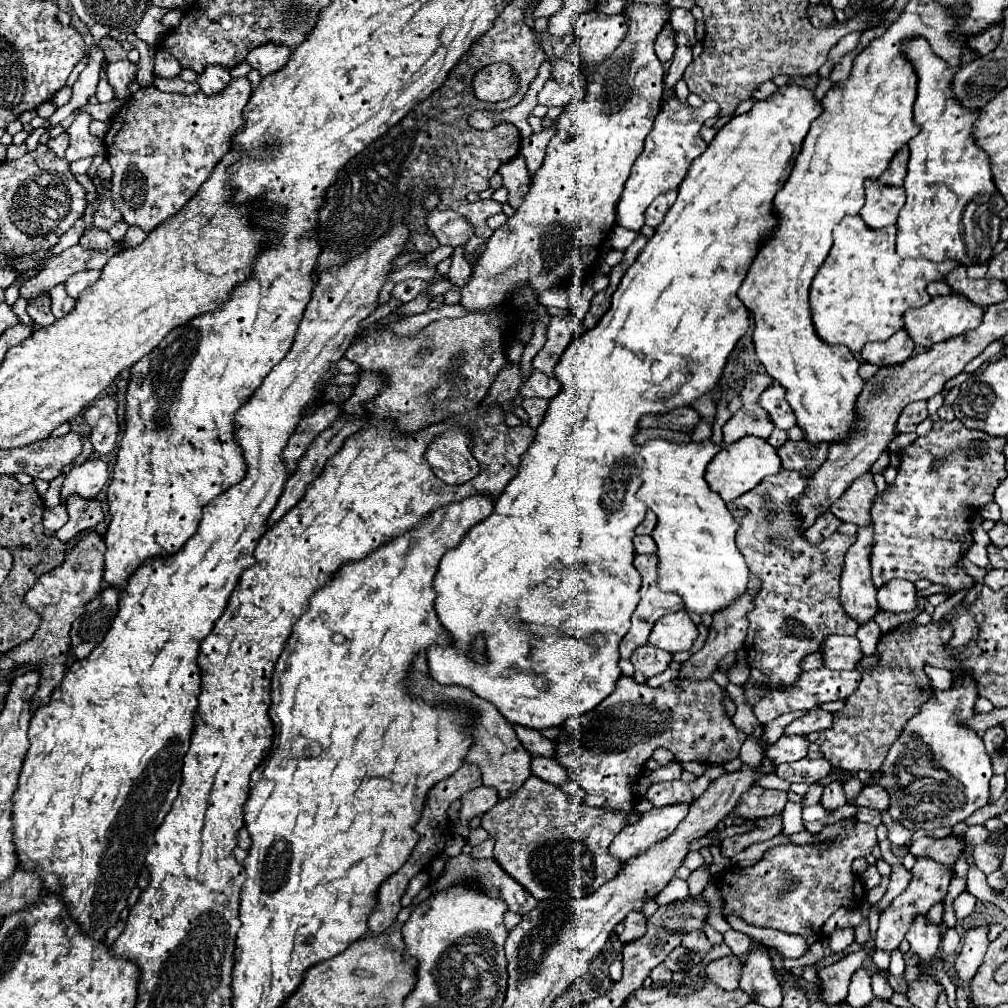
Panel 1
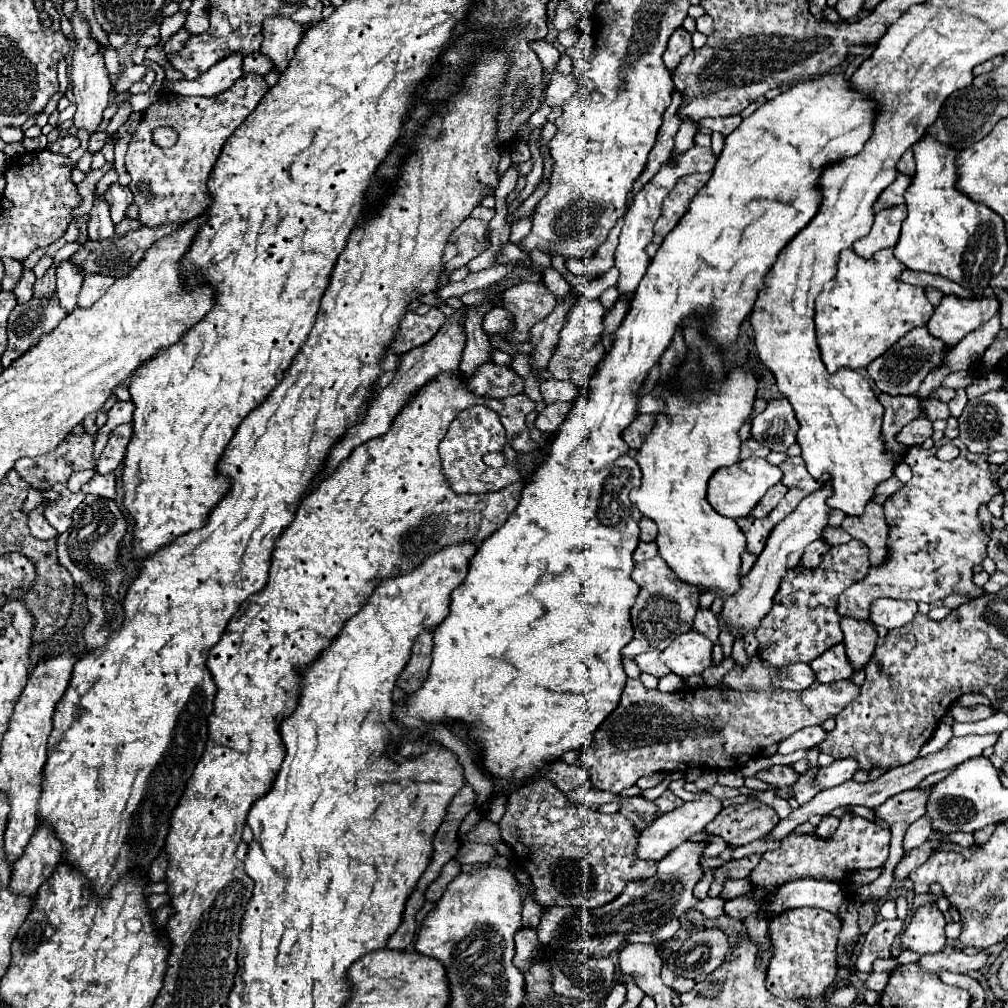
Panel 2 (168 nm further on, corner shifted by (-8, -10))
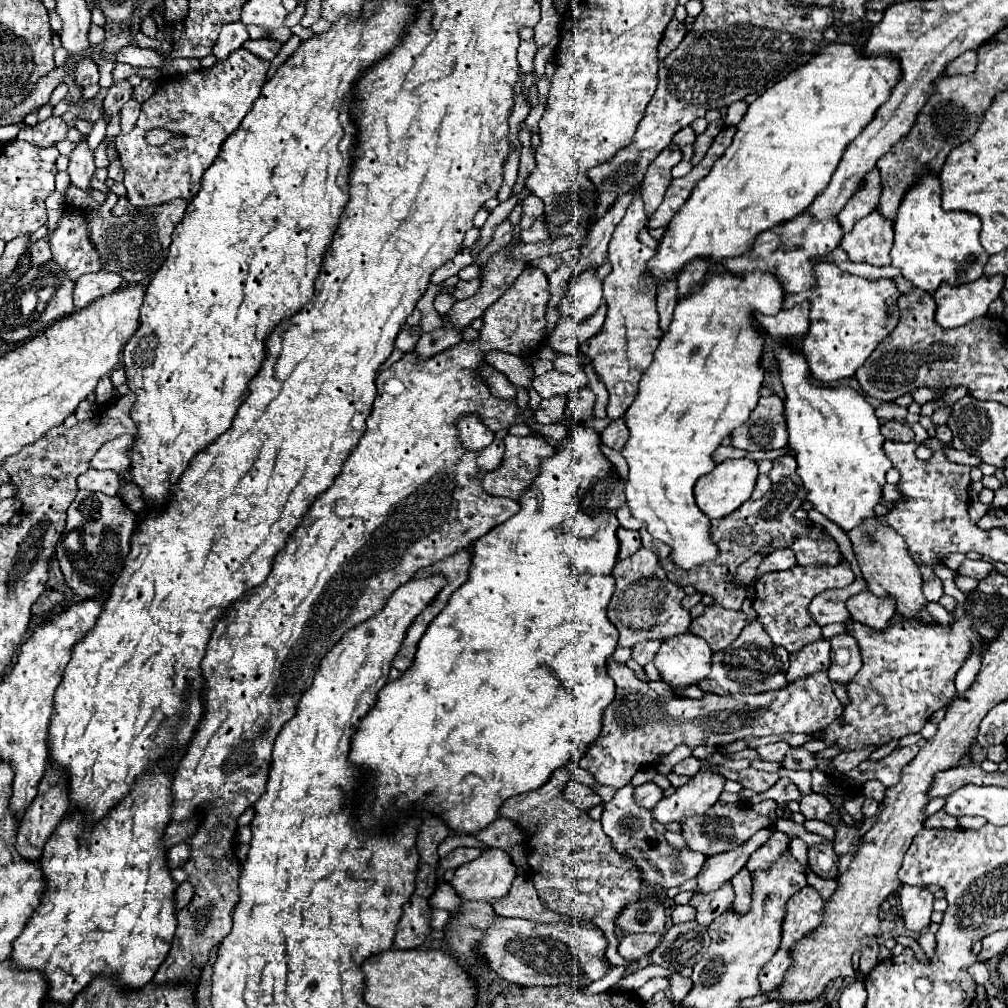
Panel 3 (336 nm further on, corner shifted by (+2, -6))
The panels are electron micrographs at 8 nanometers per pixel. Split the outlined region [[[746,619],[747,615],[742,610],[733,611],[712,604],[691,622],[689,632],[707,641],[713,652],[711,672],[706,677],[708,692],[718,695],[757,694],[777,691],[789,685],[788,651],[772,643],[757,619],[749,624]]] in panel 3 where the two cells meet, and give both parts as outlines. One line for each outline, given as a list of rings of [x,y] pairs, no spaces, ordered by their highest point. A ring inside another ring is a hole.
[[[709,605],[705,611],[691,622],[689,632],[702,637],[710,645],[712,652],[728,647],[740,636],[747,624],[747,615],[741,611],[722,608],[721,605]]]
[[[756,619],[746,624],[740,636],[721,651],[713,652],[711,672],[708,681],[708,692],[718,695],[757,694],[777,691],[789,685],[787,679],[790,668],[789,653],[783,647],[772,643],[770,637]]]

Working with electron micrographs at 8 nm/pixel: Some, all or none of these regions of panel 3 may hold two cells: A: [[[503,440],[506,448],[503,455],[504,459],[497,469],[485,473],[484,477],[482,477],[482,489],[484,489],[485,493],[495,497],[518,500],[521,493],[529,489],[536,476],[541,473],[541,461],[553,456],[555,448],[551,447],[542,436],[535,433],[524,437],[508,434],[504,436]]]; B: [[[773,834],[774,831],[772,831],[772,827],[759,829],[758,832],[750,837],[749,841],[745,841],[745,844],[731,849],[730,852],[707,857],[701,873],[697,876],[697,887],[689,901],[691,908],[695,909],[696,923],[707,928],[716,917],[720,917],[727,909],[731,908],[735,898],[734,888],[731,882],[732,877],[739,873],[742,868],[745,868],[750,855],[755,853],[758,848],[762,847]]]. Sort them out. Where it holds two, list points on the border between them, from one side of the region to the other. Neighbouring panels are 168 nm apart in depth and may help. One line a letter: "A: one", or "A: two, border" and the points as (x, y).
A: one
B: two, border (730, 881), (726, 881), (713, 891), (694, 891)

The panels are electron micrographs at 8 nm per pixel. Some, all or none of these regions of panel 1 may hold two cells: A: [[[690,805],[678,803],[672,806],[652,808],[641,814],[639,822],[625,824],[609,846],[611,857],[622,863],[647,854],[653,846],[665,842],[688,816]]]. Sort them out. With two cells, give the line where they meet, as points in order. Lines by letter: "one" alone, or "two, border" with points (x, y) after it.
A: one

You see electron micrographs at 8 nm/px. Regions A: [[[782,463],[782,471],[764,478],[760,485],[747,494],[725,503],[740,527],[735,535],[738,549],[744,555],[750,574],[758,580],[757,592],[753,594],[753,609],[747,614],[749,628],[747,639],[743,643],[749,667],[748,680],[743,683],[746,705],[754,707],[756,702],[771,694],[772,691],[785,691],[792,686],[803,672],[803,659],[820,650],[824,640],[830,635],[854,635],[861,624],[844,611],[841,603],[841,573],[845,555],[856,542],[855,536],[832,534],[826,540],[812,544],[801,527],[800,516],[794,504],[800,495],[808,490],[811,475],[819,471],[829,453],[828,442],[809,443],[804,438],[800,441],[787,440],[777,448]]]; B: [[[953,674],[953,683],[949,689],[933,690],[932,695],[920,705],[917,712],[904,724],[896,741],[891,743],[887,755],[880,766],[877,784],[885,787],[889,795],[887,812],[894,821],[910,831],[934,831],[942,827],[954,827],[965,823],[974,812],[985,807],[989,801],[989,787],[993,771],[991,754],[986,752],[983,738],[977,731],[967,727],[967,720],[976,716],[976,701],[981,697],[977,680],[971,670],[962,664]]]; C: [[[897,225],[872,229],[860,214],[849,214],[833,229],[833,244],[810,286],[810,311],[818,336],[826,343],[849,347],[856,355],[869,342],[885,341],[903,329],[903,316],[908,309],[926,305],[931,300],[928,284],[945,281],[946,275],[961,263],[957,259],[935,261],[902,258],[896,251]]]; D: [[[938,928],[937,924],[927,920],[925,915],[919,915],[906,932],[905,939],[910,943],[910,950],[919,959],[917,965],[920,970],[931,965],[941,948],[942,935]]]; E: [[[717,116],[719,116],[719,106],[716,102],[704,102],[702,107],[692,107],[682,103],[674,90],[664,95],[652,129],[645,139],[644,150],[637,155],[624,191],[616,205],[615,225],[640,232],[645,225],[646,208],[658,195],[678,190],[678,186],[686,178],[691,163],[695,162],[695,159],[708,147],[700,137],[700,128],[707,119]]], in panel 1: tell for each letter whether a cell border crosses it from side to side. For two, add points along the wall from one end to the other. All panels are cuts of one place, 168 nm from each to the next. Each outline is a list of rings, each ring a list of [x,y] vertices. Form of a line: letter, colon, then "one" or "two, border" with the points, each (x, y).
A: two, border (782, 468), (799, 470), (804, 475), (810, 476)
B: one
C: one
D: one
E: one

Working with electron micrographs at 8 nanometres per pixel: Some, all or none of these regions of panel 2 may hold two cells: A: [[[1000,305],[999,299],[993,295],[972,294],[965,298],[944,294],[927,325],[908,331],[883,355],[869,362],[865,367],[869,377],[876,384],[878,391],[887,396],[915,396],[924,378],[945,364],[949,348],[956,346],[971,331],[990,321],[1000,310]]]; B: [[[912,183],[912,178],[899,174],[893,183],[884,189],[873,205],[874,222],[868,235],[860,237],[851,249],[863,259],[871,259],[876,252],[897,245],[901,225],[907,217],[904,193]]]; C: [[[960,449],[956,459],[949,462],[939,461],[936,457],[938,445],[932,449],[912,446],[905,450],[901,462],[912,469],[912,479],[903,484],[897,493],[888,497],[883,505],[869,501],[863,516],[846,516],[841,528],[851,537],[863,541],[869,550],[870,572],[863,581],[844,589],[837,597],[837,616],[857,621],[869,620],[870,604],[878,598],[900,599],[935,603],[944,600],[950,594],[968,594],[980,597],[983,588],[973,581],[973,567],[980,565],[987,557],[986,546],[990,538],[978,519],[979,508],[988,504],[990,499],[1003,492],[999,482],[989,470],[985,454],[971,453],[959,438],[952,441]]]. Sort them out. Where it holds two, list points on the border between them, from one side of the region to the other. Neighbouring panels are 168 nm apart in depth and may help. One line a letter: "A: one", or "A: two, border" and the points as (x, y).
A: two, border (927, 325), (927, 330), (933, 336), (940, 338), (949, 347)
B: two, border (904, 204), (883, 208), (875, 213)
C: two, border (883, 505), (884, 519), (888, 529), (886, 539), (888, 554), (882, 564), (871, 567)

